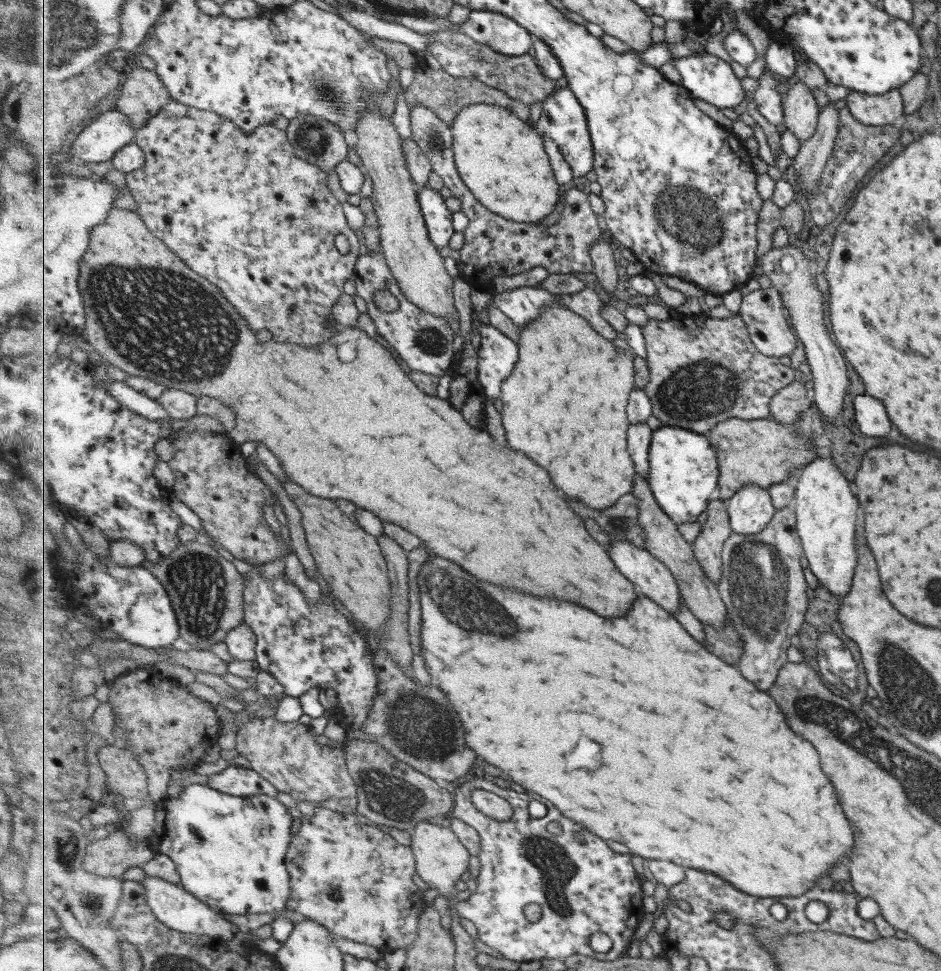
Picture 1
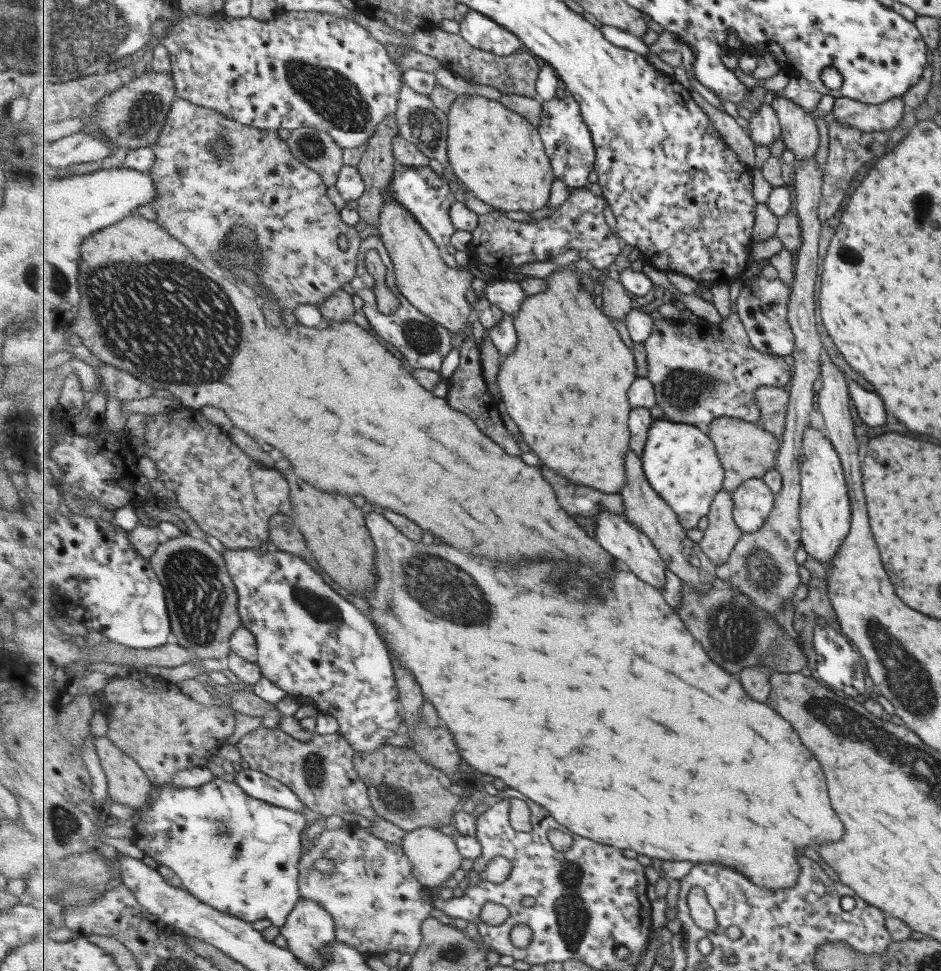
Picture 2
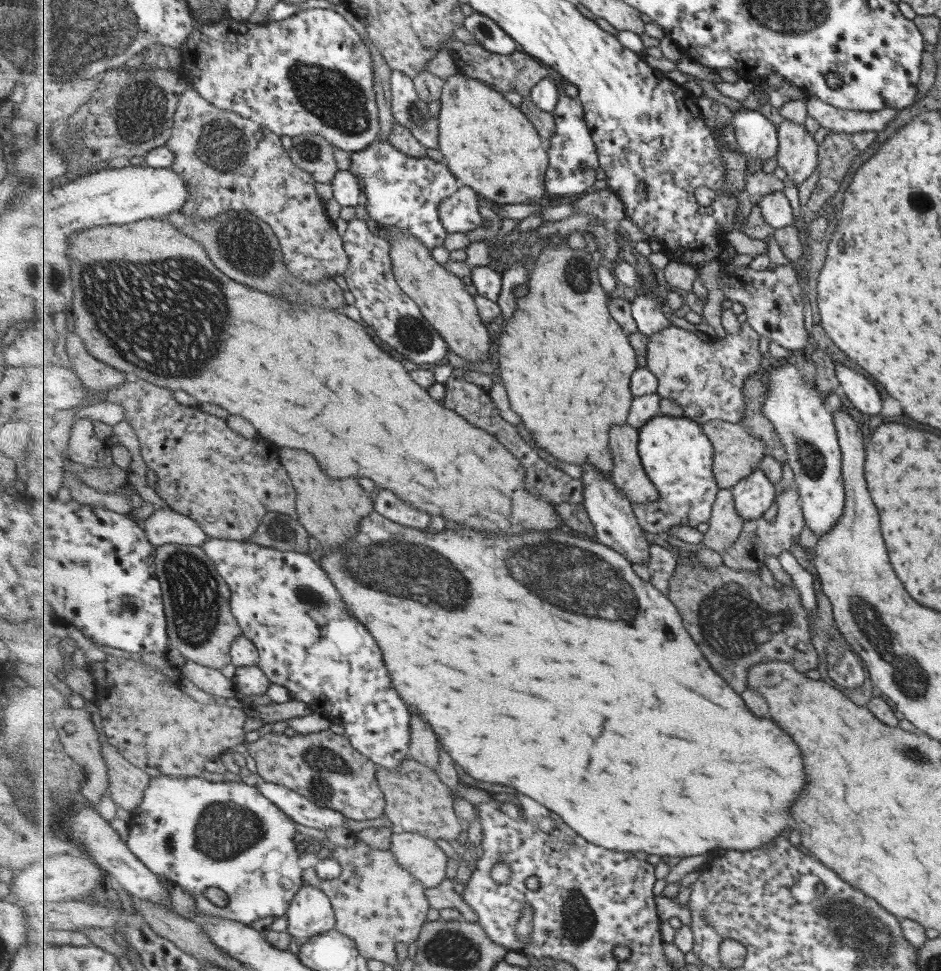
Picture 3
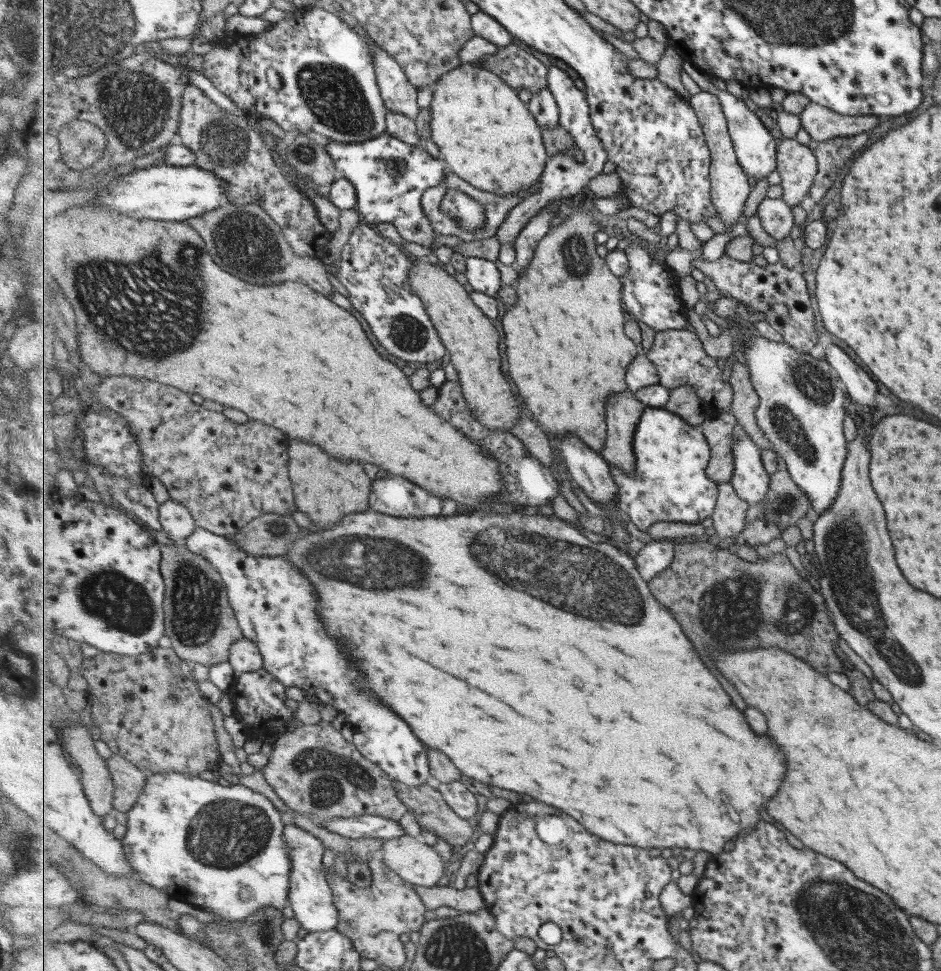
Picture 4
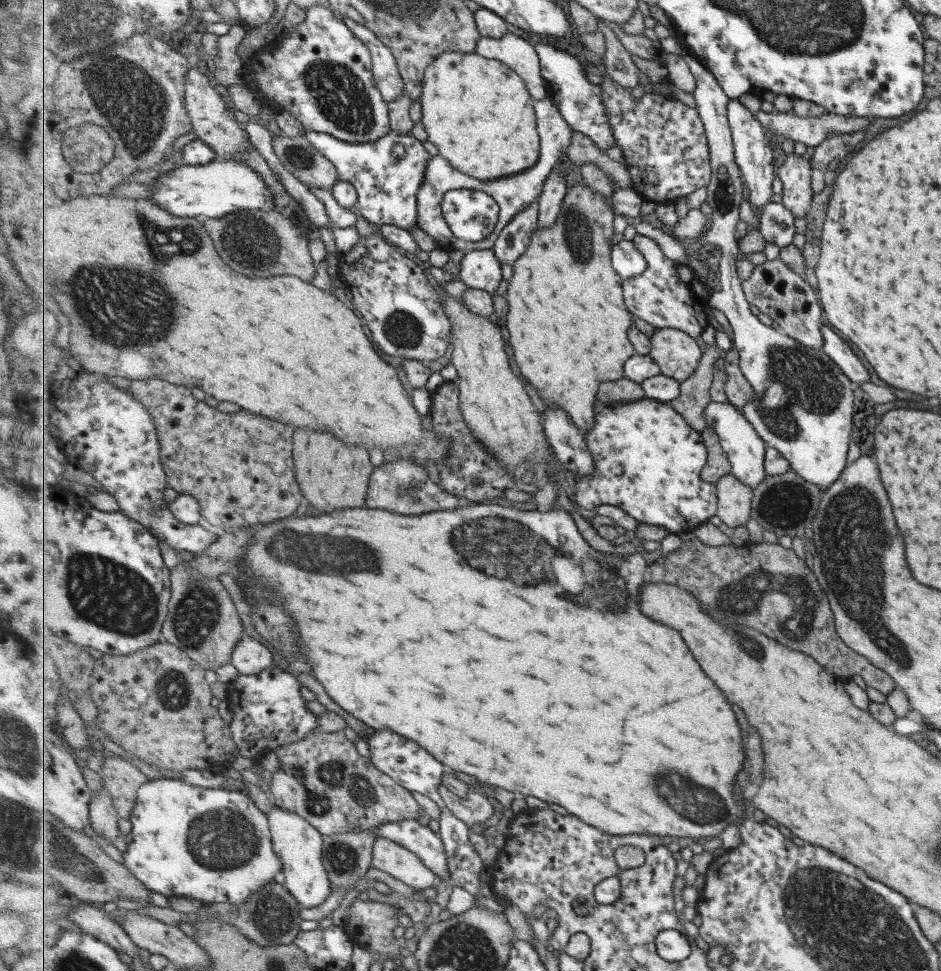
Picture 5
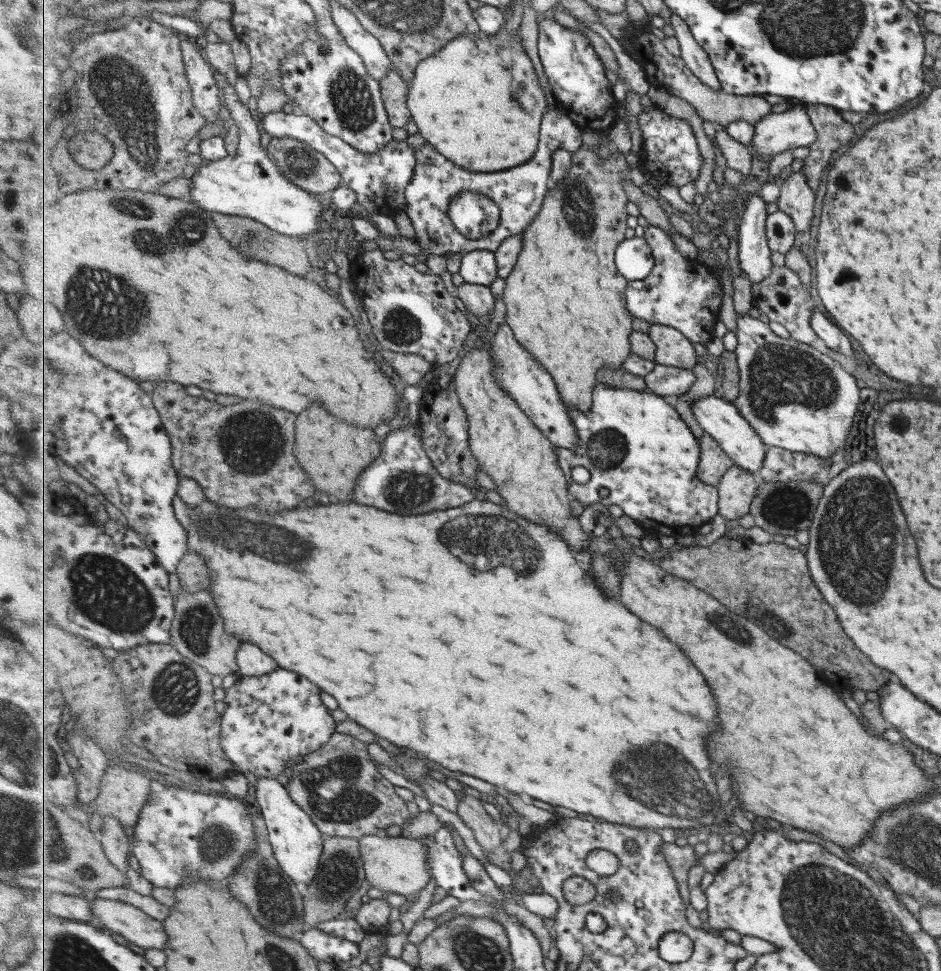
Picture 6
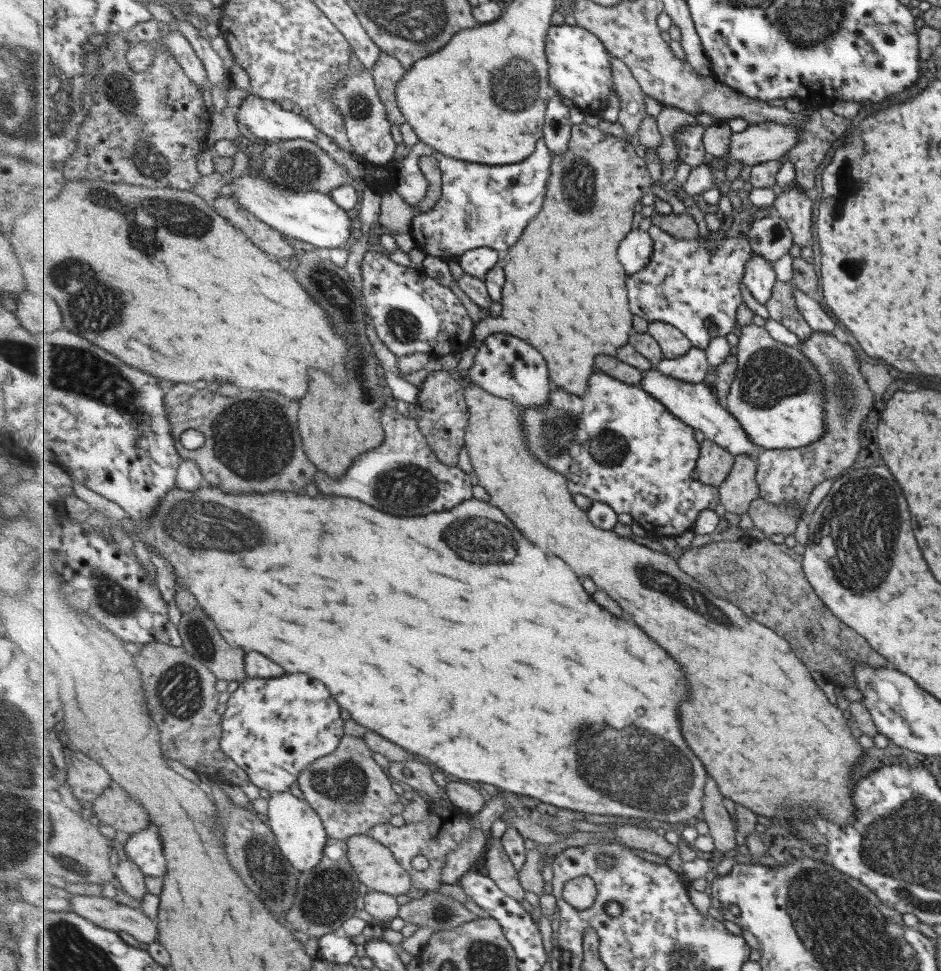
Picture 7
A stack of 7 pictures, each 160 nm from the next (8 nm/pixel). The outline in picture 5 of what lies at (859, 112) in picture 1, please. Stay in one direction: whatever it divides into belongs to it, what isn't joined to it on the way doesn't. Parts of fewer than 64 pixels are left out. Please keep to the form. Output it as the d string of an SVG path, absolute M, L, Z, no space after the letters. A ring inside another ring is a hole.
M762 112L756 116L757 119L761 121L764 127L768 127L771 132L771 135L780 136L783 138L790 138L795 142L801 142L805 146L819 146L831 132L834 133L851 133L859 132L859 130L865 130L865 126L869 124L867 117L850 117L850 116L841 116L838 114L826 113L825 115L815 117L815 116L797 116L795 113L786 112Z

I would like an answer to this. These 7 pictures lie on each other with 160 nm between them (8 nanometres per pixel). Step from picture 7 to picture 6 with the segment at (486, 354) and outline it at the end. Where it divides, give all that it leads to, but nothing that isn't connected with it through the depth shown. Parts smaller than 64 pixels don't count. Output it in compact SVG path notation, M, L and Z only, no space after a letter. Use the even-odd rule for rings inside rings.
M506 322L499 325L491 341L492 350L495 350L496 379L500 382L500 386L516 399L518 405L540 427L555 447L577 450L577 446L580 445L580 435L577 434L575 422L572 421L569 406L557 392L553 376L539 364L539 360L535 360L533 354L529 354L525 346L521 346L515 340L513 330Z

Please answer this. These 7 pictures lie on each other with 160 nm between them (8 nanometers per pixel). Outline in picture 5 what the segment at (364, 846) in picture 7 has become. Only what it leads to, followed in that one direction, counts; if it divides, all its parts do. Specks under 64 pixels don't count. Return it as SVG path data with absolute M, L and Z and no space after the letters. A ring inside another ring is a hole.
M378 837L374 842L372 866L419 890L431 888L436 874L417 853L394 840Z

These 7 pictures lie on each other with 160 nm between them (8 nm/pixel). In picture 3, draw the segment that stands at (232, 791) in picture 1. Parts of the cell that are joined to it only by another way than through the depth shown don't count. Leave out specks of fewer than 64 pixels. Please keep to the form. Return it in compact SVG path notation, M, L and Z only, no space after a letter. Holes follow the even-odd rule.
M264 781L258 789L299 825L325 831L327 828L344 827L347 824L348 816L333 809L317 806L317 803L281 783Z

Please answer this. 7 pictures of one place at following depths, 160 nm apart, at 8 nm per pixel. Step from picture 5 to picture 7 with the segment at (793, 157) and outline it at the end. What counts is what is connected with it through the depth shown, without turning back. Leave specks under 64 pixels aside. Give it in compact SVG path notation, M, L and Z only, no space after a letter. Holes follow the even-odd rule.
M785 187L774 202L775 213L784 218L799 246L807 246L811 240L811 200L797 189Z

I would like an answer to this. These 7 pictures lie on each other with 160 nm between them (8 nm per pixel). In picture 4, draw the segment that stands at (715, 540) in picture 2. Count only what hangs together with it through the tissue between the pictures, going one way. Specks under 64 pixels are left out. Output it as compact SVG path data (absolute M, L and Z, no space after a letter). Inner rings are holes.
M732 482L721 483L717 507L711 517L717 535L724 539L741 534L748 525L747 510L750 505L740 497Z

